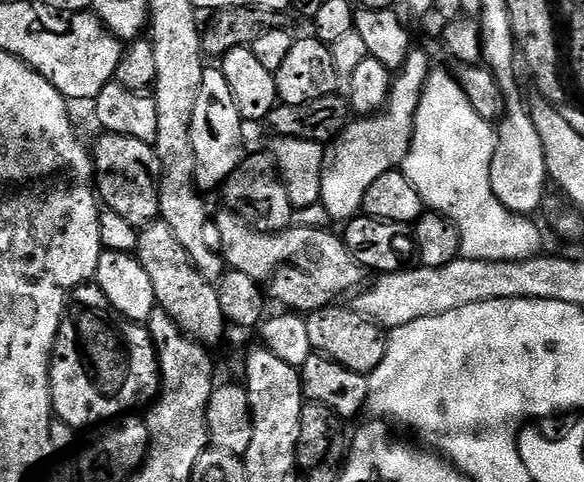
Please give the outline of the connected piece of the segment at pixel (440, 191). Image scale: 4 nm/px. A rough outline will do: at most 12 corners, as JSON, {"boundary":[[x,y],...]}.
{"boundary":[[427,75],[401,171],[464,245],[535,244],[490,188],[496,129]]}

